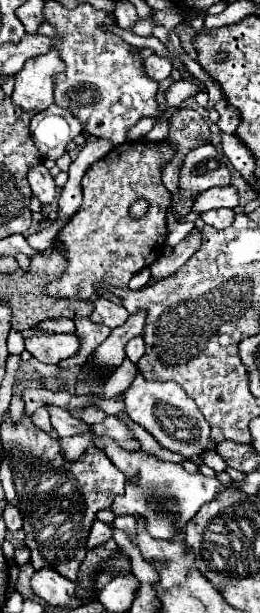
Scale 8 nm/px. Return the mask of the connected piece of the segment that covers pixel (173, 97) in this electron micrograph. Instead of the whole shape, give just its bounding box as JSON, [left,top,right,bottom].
[165,79,204,107]

